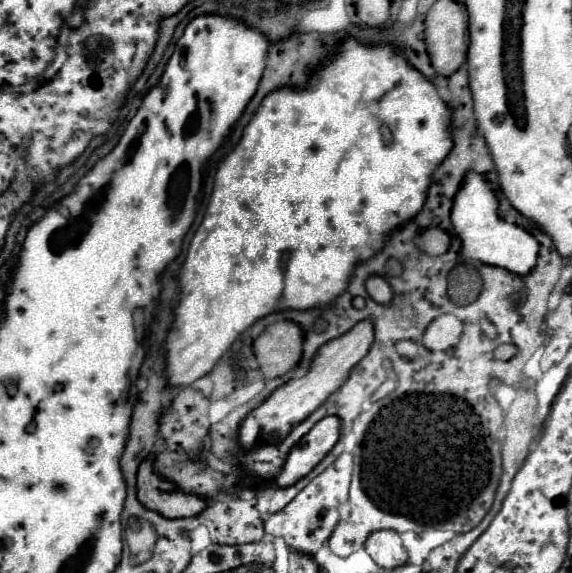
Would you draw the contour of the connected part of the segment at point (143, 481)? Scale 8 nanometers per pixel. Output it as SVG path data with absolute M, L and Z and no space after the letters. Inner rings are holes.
M148 457L138 467L138 485L136 485L138 501L146 509L152 509L168 519L198 515L206 507L206 501L202 501L200 497L190 497L188 493L178 493L174 485L162 481L152 471L152 461L154 457Z

